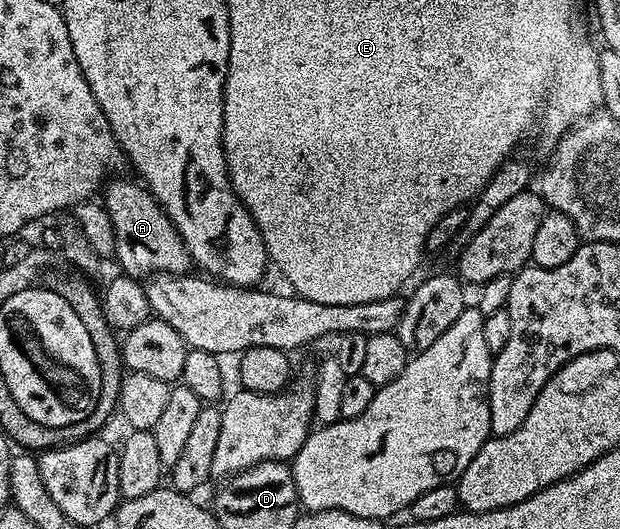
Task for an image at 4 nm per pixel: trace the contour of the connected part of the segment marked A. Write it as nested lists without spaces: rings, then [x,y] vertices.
[[[108,180],[101,193],[101,204],[113,223],[115,232],[114,260],[124,274],[136,279],[146,279],[152,273],[185,273],[193,262],[187,254],[185,243],[167,217],[167,213],[156,202],[155,196],[138,180]]]

